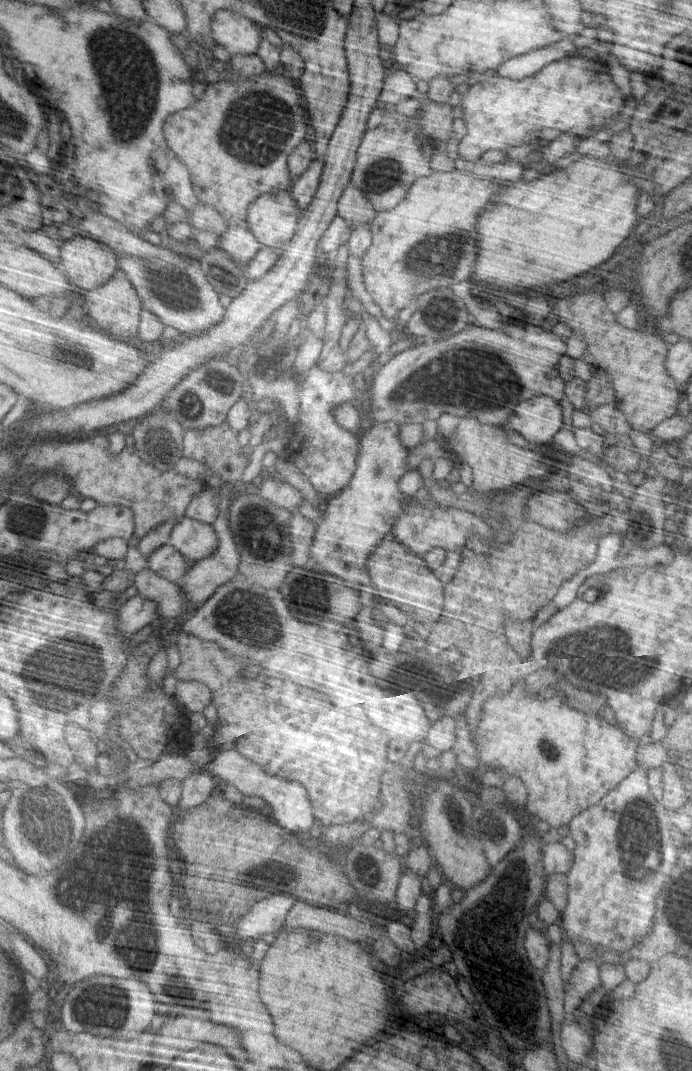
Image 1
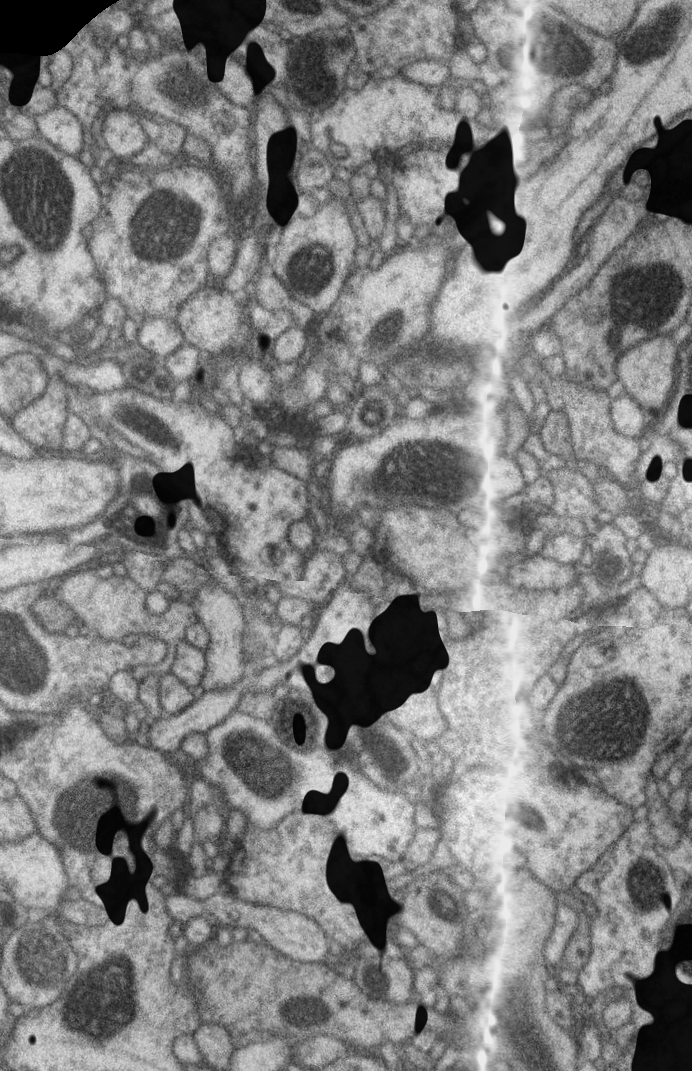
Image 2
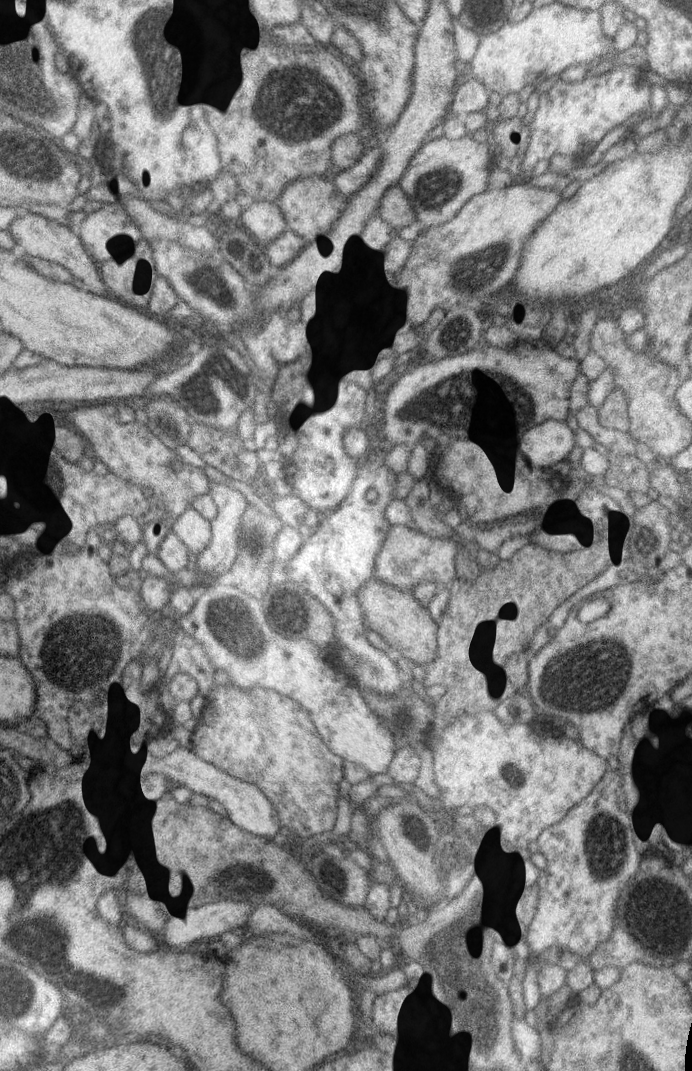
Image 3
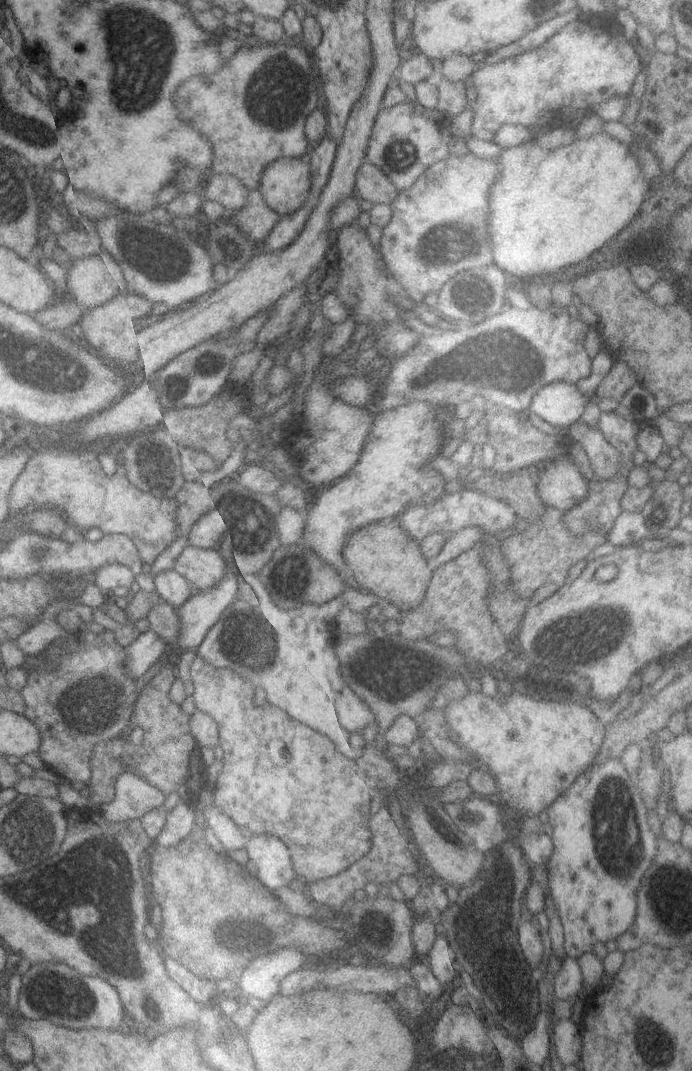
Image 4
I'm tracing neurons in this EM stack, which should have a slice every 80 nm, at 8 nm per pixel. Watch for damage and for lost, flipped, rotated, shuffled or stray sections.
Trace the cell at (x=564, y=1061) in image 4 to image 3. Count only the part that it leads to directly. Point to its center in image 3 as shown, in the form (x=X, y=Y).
(x=529, y=1042)

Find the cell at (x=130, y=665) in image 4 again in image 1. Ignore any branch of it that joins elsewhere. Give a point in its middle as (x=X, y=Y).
(x=137, y=613)

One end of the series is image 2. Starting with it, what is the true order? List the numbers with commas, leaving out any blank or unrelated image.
2, 3, 1, 4

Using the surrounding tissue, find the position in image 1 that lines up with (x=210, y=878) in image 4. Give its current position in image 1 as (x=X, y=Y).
(x=229, y=828)

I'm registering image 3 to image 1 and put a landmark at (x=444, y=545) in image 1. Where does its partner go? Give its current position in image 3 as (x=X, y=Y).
(x=438, y=579)

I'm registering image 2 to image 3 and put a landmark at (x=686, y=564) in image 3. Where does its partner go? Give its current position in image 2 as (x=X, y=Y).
(x=652, y=588)

